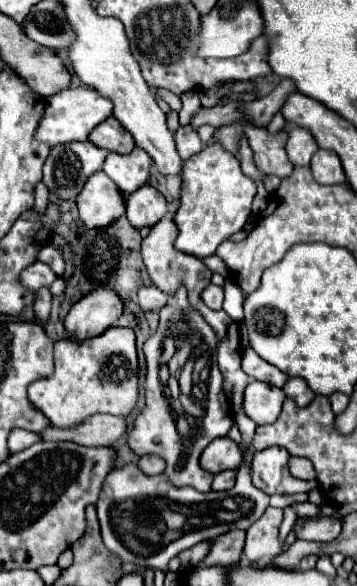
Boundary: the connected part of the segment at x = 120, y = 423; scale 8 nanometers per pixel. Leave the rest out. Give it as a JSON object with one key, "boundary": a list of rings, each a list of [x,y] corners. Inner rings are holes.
{"boundary":[[[95,414],[73,430],[49,426],[41,436],[43,440],[71,440],[83,446],[115,446],[115,442],[127,432],[127,420],[123,416]]]}

